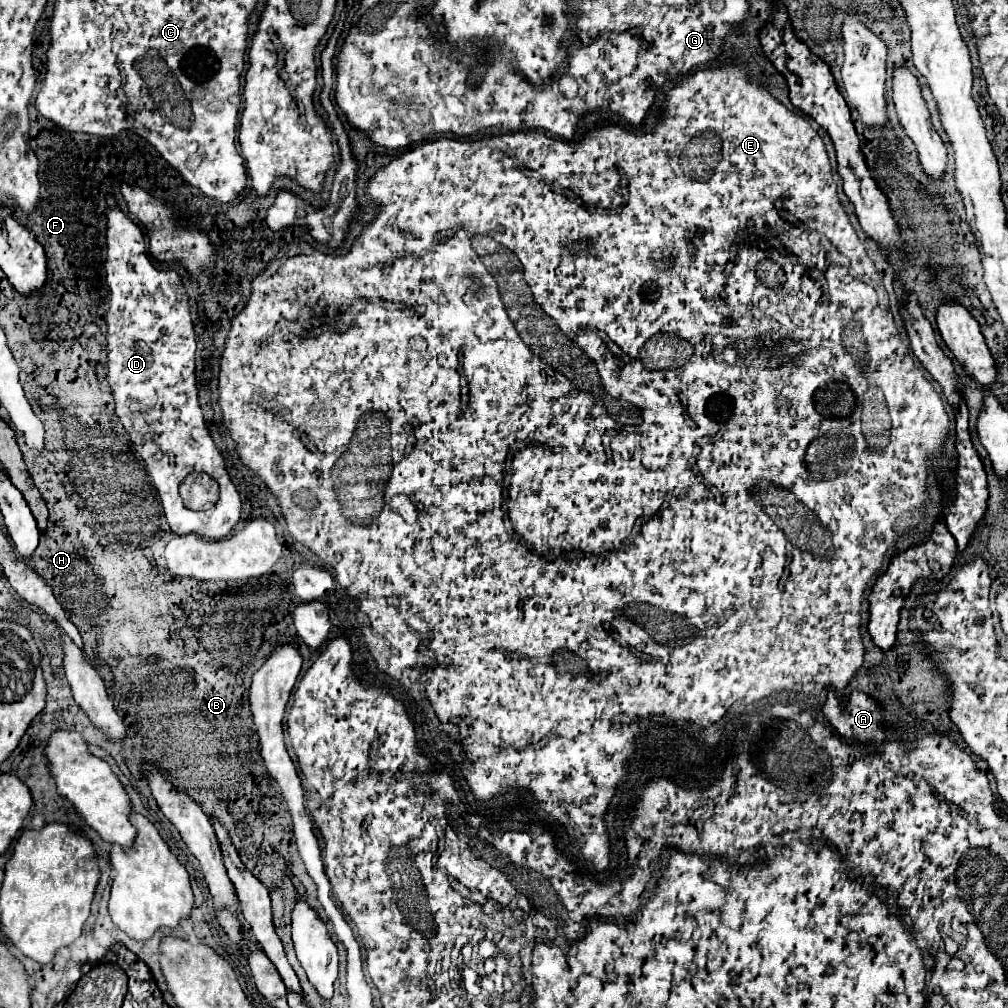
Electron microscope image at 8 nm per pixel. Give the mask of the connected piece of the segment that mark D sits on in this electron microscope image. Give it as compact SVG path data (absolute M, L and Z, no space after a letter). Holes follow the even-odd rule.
M107 193L107 233L105 233L105 287L109 309L105 313L107 323L107 379L115 395L115 413L129 433L137 453L143 457L147 465L147 473L153 479L153 485L159 493L169 529L177 535L193 533L197 537L207 539L225 539L231 535L241 515L241 499L231 483L223 457L219 455L207 427L203 421L203 413L197 401L195 387L195 331L191 321L189 295L181 283L181 277L173 269L159 269L157 263L149 257L145 247L145 237L137 223L131 221L127 213L121 211L113 193ZM201 471L211 475L219 485L219 501L209 511L193 511L183 505L179 495L181 481L193 473Z

